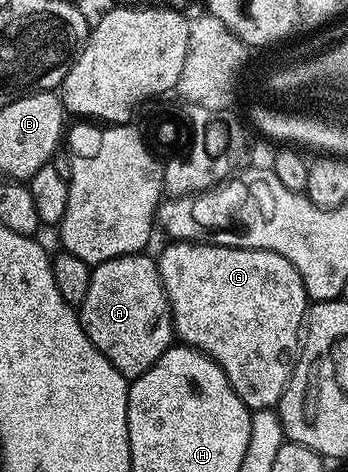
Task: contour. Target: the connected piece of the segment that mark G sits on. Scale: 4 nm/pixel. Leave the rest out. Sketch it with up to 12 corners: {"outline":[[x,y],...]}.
{"outline":[[173,240],[157,267],[184,345],[250,411],[303,346],[299,272],[266,250]]}

